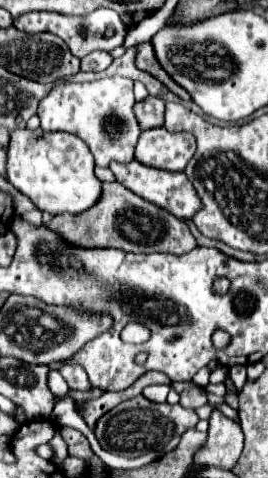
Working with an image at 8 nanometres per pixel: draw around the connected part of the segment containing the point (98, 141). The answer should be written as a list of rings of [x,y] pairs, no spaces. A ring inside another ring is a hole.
[[[101,78],[101,80],[95,80],[95,82],[71,82],[71,84],[59,84],[55,92],[47,94],[47,98],[43,98],[39,102],[39,112],[37,116],[41,118],[41,128],[45,132],[69,132],[69,134],[75,134],[77,138],[81,138],[93,158],[95,158],[95,164],[97,166],[103,166],[103,168],[109,168],[111,162],[119,162],[119,164],[127,164],[131,162],[133,154],[135,154],[135,146],[137,146],[137,140],[139,140],[139,134],[141,134],[141,128],[139,128],[139,122],[135,118],[135,112],[133,112],[133,106],[135,106],[135,98],[133,98],[133,80],[129,78]],[[111,116],[117,116],[121,120],[121,134],[119,136],[109,136],[105,132],[105,126],[107,122],[111,122]]]

